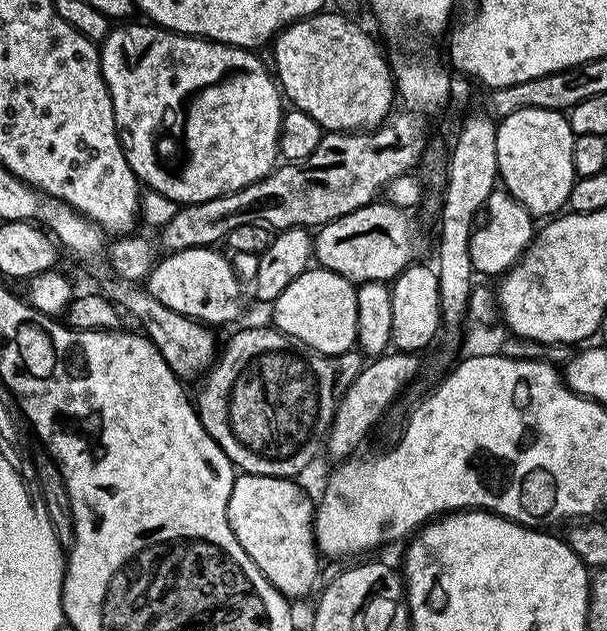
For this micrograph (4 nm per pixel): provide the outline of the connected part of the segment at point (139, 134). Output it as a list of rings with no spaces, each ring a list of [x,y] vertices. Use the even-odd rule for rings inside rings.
[[[149,25],[146,31],[110,30],[109,35],[99,44],[99,50],[101,52],[101,72],[111,97],[117,136],[121,142],[121,148],[127,157],[127,165],[131,165],[131,169],[137,175],[138,180],[148,190],[157,191],[163,197],[167,197],[180,205],[211,201],[212,198],[230,194],[232,191],[238,191],[255,181],[259,181],[264,175],[268,175],[270,171],[278,166],[283,95],[275,82],[274,76],[271,74],[270,68],[268,66],[265,68],[253,56],[254,52],[252,50],[243,47],[232,47],[226,43],[216,43],[214,39],[202,39],[200,35],[180,35],[177,31],[169,31],[165,27],[156,25]],[[176,151],[181,156],[178,157],[177,163],[173,163],[169,167],[169,158]]]

